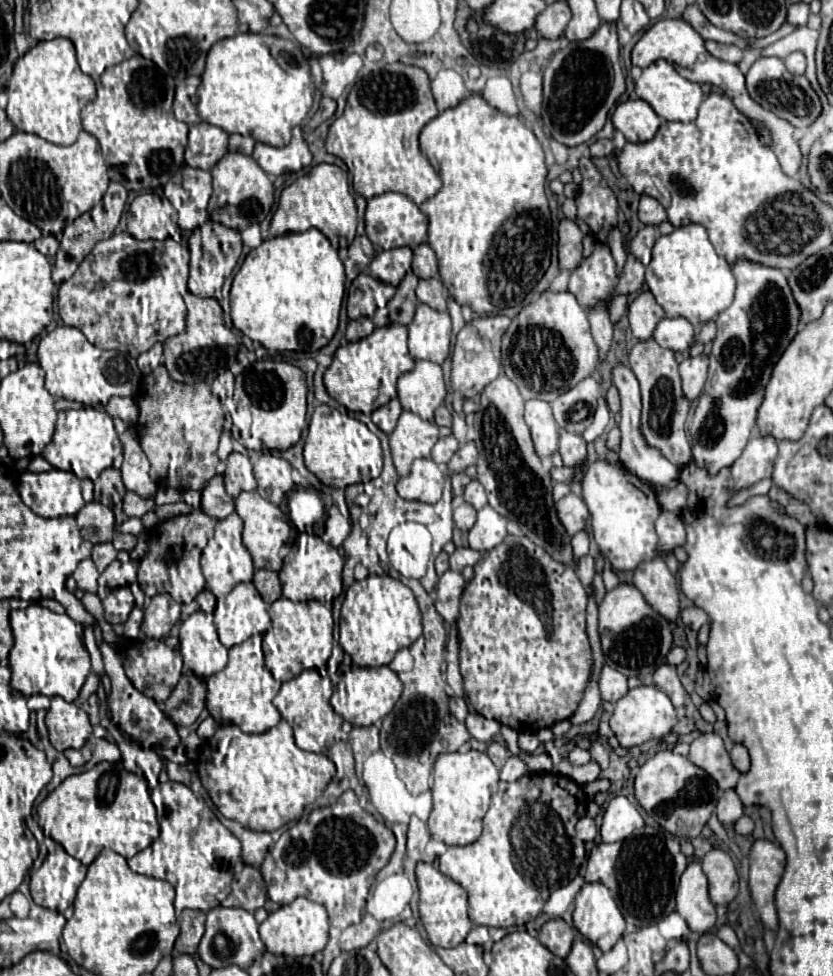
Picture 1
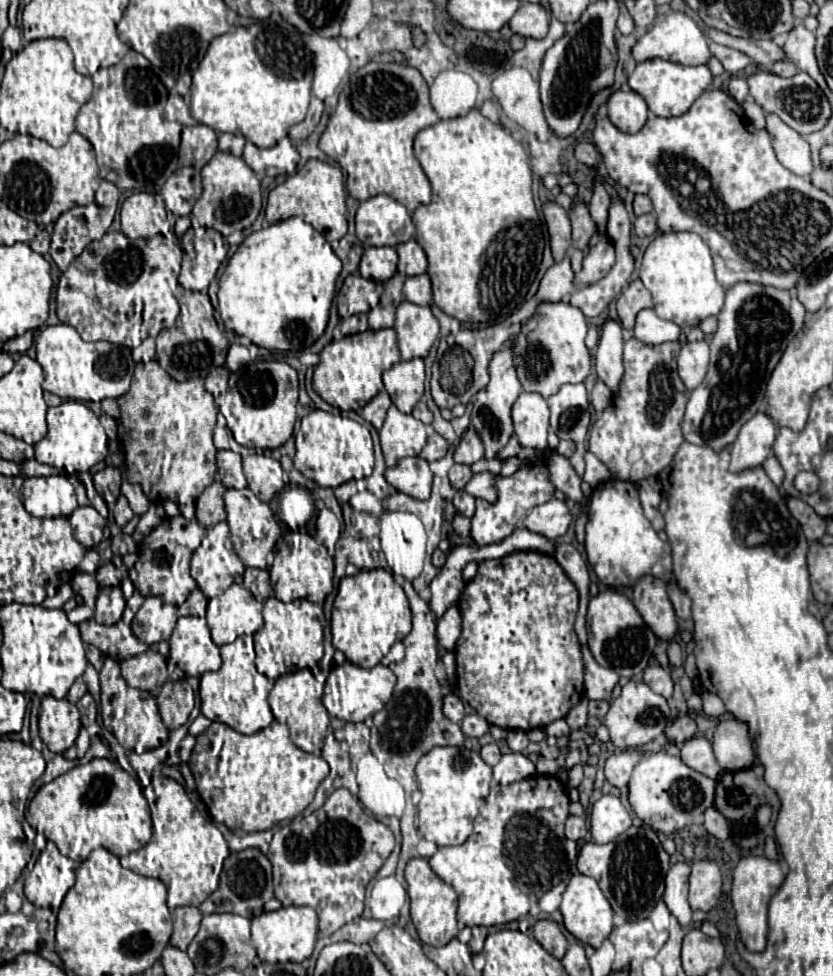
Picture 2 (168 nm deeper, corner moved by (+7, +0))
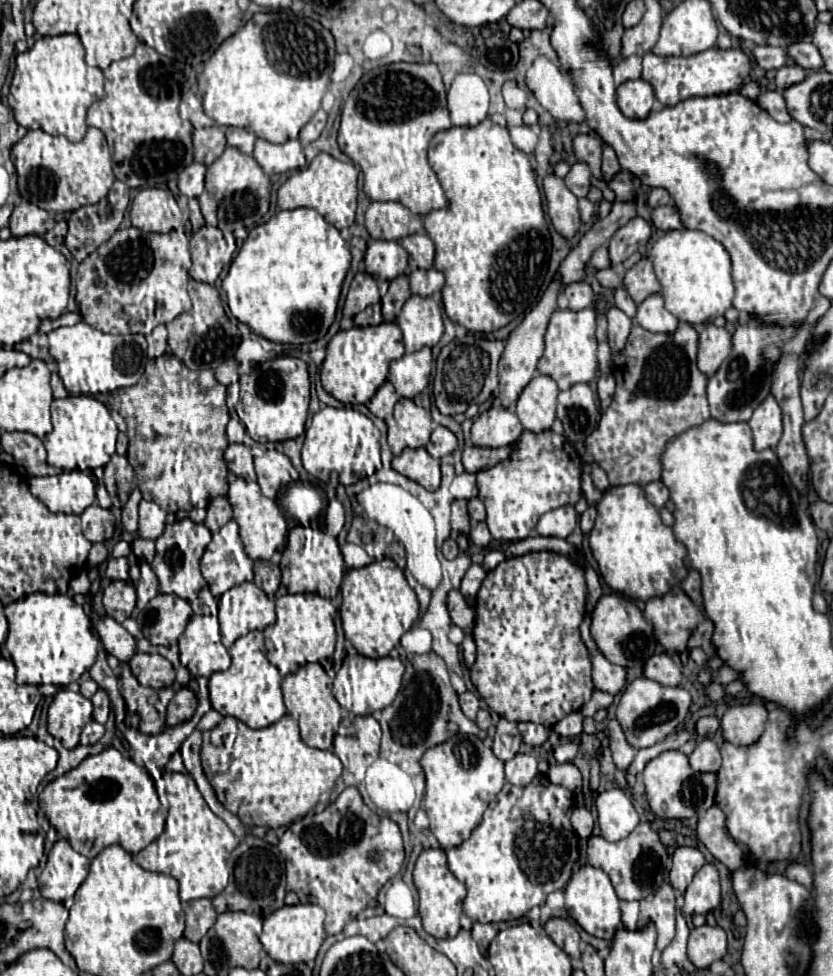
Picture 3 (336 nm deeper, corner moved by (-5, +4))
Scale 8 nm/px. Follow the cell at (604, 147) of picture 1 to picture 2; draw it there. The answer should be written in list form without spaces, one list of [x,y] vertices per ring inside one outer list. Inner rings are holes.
[[[580,142],[576,146],[574,154],[576,154],[576,158],[580,162],[584,162],[588,166],[596,166],[596,162],[598,162],[598,150],[596,150],[596,146],[592,142]]]

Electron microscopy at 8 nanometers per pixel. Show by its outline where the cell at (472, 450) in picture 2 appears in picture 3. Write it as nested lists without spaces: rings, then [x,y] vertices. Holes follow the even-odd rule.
[[[492,406],[490,410],[482,412],[472,426],[472,444],[486,446],[486,448],[498,448],[508,446],[518,440],[522,434],[522,424],[518,416],[510,408]]]

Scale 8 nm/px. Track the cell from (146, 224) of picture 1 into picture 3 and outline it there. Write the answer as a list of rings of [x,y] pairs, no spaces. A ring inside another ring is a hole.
[[[160,188],[140,190],[132,200],[130,220],[142,232],[170,232],[172,214],[168,208],[168,192]]]

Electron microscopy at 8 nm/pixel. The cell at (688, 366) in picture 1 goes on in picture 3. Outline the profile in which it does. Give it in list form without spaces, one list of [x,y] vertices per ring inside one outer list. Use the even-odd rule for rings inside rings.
[[[706,324],[700,332],[700,350],[698,350],[698,368],[706,376],[716,374],[720,364],[732,350],[732,332],[726,328],[718,328],[714,324]]]

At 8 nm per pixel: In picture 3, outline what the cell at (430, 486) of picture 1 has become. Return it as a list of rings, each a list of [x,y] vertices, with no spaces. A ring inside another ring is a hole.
[[[426,448],[404,450],[400,456],[394,456],[392,468],[410,480],[416,480],[426,490],[438,490],[440,486],[440,464]]]

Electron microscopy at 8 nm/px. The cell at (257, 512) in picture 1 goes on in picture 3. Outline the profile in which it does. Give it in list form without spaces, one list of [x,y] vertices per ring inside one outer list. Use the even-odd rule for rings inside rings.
[[[236,478],[230,484],[228,500],[234,510],[234,520],[240,526],[240,538],[244,542],[244,550],[252,560],[270,560],[274,552],[284,550],[286,536],[288,536],[286,520],[284,520],[278,504],[274,500],[266,498],[260,492],[260,486],[256,482],[246,482],[244,478]]]

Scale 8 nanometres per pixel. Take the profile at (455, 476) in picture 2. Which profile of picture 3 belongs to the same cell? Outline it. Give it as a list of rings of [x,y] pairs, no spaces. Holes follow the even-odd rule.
[[[466,446],[462,452],[462,464],[466,468],[466,472],[480,472],[486,470],[502,460],[506,460],[512,452],[512,446],[504,446],[504,448],[482,448],[482,446]]]

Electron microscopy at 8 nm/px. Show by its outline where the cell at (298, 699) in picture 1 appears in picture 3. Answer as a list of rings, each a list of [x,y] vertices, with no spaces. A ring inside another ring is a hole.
[[[306,664],[300,666],[294,674],[288,674],[282,682],[284,704],[288,714],[298,714],[298,726],[302,740],[320,750],[330,750],[334,734],[342,720],[342,708],[338,706],[336,698],[332,696],[332,680],[324,672],[320,664]]]

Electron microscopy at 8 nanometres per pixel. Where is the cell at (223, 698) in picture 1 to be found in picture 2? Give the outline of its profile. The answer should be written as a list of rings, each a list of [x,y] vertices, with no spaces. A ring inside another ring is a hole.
[[[244,634],[236,642],[222,646],[220,654],[222,654],[222,668],[216,672],[206,672],[200,678],[202,714],[210,720],[214,720],[216,716],[220,722],[234,728],[240,734],[254,734],[270,726],[274,720],[274,714],[268,706],[272,682],[264,674],[258,674],[256,670],[253,635]]]

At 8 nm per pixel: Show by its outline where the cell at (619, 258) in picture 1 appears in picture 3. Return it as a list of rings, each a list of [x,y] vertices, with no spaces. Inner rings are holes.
[[[602,144],[602,174],[604,174],[606,182],[608,182],[618,170],[620,170],[620,164],[618,164],[616,152],[612,150],[612,146]]]

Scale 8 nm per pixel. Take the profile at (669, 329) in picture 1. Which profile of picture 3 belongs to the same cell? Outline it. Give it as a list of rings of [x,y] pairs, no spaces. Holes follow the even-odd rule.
[[[650,294],[650,298],[646,298],[638,306],[636,320],[642,328],[646,328],[650,332],[670,334],[678,326],[678,318],[664,308],[664,300],[662,300],[660,294]]]

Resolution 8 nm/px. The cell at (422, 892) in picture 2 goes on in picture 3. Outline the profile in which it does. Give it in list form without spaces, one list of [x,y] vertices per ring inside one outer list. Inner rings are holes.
[[[442,848],[422,850],[414,866],[414,884],[418,890],[418,914],[422,918],[422,928],[434,938],[454,938],[460,930],[460,916],[462,916],[462,902],[466,898],[466,888],[448,870],[446,854]]]

